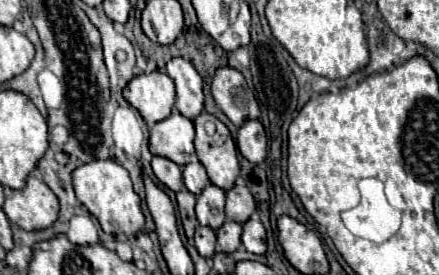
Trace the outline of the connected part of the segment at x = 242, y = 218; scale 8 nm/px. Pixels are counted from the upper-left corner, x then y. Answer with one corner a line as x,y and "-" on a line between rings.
233,185
227,191
227,203
225,203
225,213
229,219
237,223
245,223
253,213
255,213
255,199
247,185

